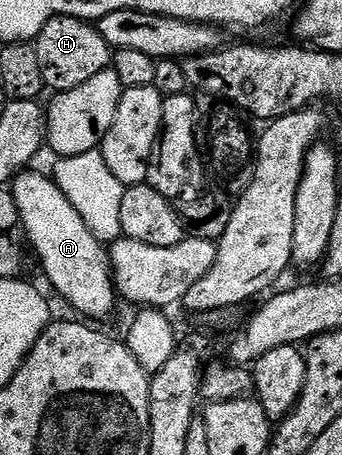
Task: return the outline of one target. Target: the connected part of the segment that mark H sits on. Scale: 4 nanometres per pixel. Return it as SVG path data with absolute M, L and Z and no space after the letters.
M54 17L38 32L33 42L40 59L40 75L44 75L46 89L55 94L72 91L80 83L88 83L92 75L111 68L112 50L98 34L97 28L89 20L80 17Z

